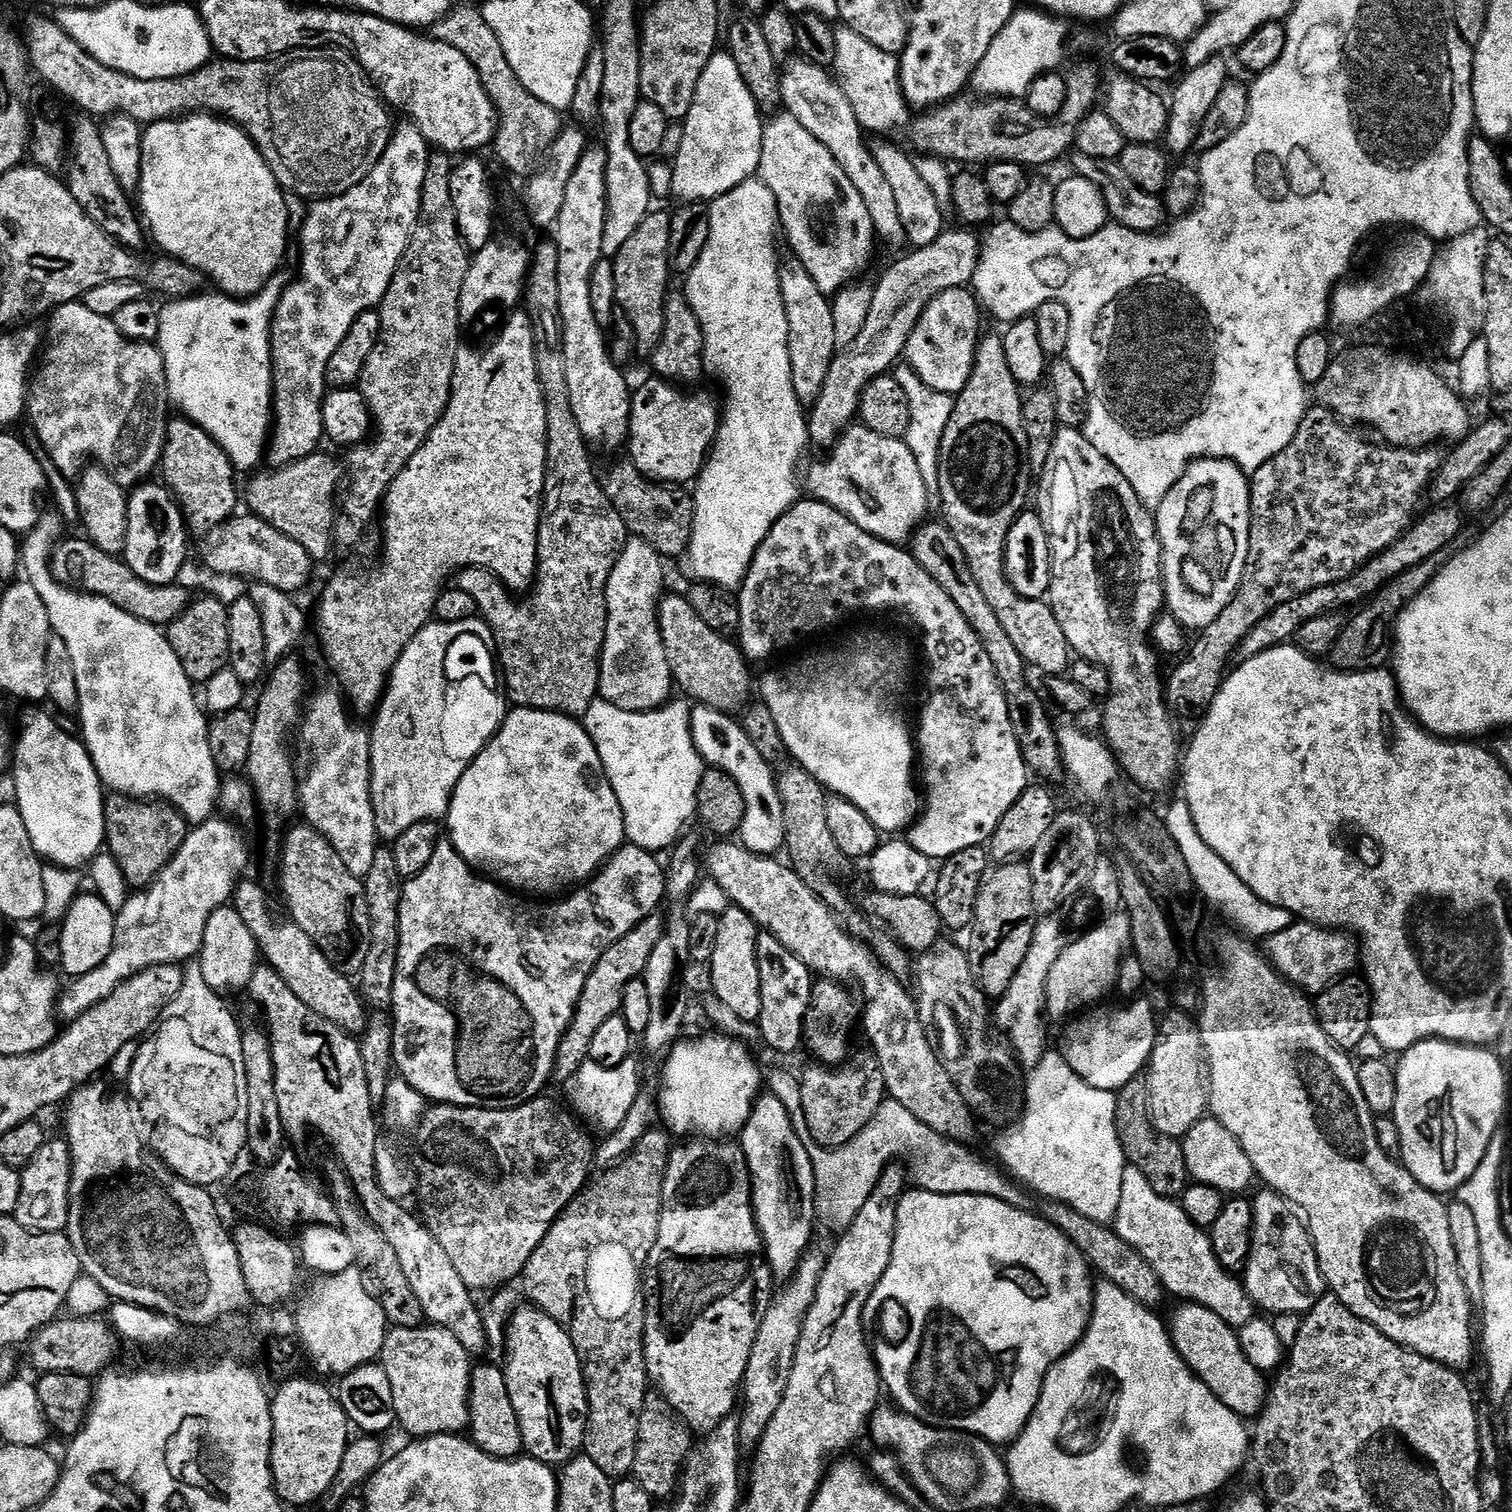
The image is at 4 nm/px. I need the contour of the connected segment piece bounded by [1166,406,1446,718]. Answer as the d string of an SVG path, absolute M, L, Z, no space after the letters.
M1309 407L1290 446L1251 473L1252 529L1248 564L1226 610L1202 629L1196 641L1191 641L1180 661L1185 660L1173 670L1172 677L1167 677L1166 699L1177 717L1203 717L1224 683L1230 668L1228 659L1237 655L1246 634L1250 634L1270 610L1282 606L1282 602L1290 602L1290 598L1298 598L1298 594L1346 579L1371 560L1374 553L1385 552L1391 544L1398 542L1401 534L1412 527L1418 516L1416 507L1420 504L1420 491L1429 487L1433 476L1444 464L1445 453L1440 453L1436 446L1400 448L1397 444L1367 440L1363 434L1359 427L1339 419L1329 408Z

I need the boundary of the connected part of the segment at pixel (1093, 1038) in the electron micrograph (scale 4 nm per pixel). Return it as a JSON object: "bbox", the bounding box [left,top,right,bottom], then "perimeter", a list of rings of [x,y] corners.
{"bbox":[1058,999,1158,1093],"perimeter":[[[1140,999],[1125,1003],[1128,1004],[1125,1008],[1093,1007],[1077,1015],[1065,1030],[1058,1045],[1059,1051],[1070,1070],[1090,1082],[1090,1086],[1117,1093],[1145,1071],[1152,1048],[1156,1045],[1158,1020],[1155,1015],[1152,1017],[1151,1006]]]}

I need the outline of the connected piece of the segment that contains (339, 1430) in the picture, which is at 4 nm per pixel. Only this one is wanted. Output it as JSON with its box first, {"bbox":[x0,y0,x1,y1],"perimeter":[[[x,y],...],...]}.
{"bbox":[269,1378,350,1506],"perimeter":[[[294,1378],[273,1393],[271,1403],[272,1444],[269,1464],[276,1496],[281,1503],[306,1506],[326,1494],[341,1469],[350,1443],[349,1419],[339,1399],[322,1384]]]}

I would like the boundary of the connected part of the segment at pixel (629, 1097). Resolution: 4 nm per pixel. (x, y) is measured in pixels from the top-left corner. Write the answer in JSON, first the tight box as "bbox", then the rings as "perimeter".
{"bbox":[566,1058,642,1134],"perimeter":[[[629,1058],[611,1068],[587,1059],[580,1065],[579,1070],[566,1081],[569,1100],[567,1103],[570,1105],[571,1111],[585,1125],[593,1124],[600,1134],[607,1134],[618,1130],[618,1126],[622,1126],[622,1122],[626,1122],[626,1114],[630,1114],[630,1106],[634,1106],[634,1102],[642,1090],[640,1072],[636,1069],[634,1061],[635,1059]]]}

